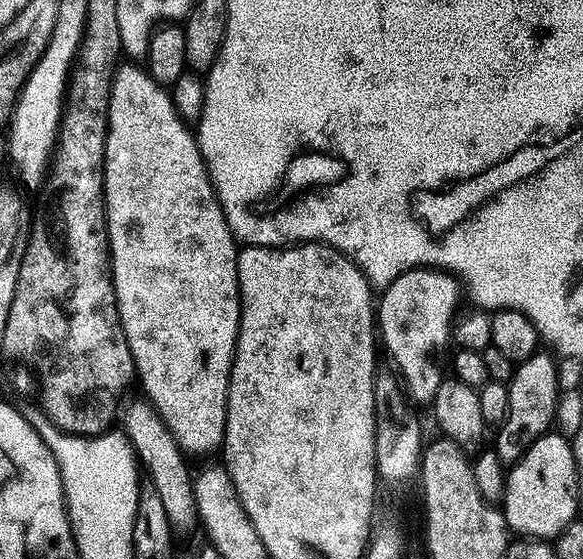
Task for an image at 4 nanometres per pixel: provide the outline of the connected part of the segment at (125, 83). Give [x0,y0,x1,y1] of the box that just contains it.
[103,62,239,457]

